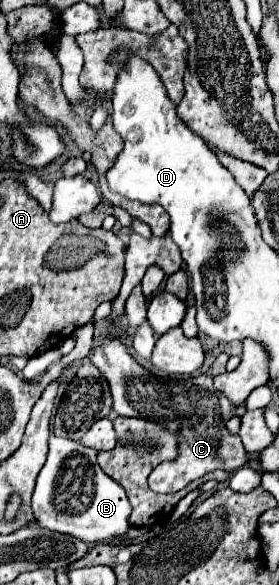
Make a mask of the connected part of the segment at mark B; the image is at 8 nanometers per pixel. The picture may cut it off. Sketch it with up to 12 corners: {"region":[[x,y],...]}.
{"region":[[50,437],[32,511],[86,543],[130,527],[96,451]]}

